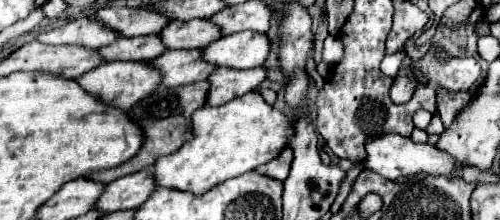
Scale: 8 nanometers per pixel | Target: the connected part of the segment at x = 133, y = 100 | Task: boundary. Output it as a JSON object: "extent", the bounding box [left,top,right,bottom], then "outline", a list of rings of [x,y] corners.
{"extent":[76,60,162,110],"outline":[[[146,60],[142,62],[112,62],[112,64],[102,64],[92,72],[86,72],[84,76],[76,78],[78,84],[92,92],[98,94],[102,100],[106,100],[112,106],[118,106],[122,110],[130,110],[134,104],[138,104],[138,100],[144,100],[146,96],[150,96],[150,92],[156,92],[156,88],[162,84],[162,74],[148,64]]]}

